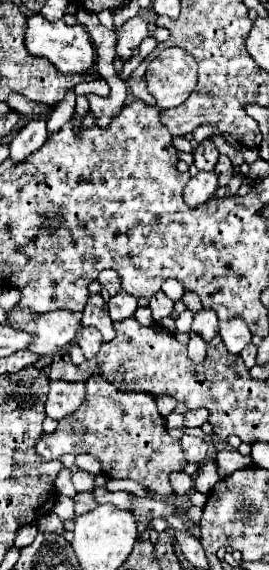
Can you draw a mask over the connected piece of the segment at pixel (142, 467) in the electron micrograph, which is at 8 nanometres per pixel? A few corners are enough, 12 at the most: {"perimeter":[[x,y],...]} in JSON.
{"perimeter":[[98,374],[42,434],[46,460],[92,454],[158,502],[188,464],[152,396]]}

